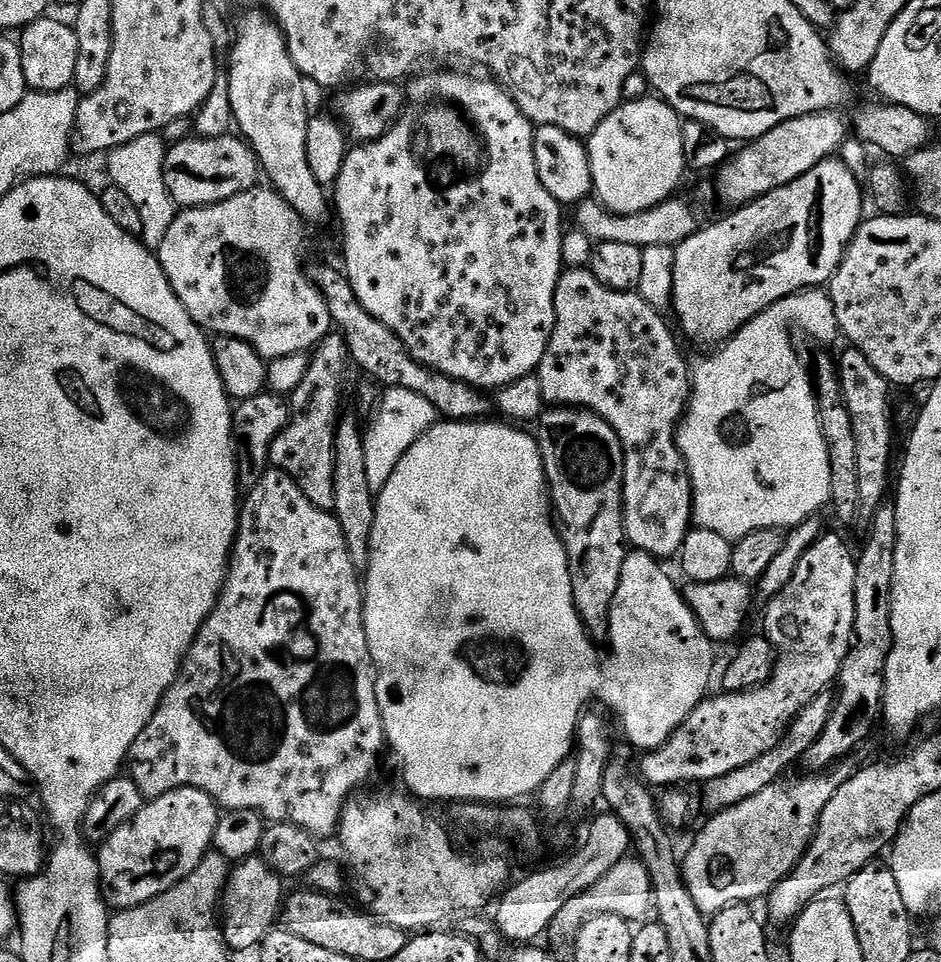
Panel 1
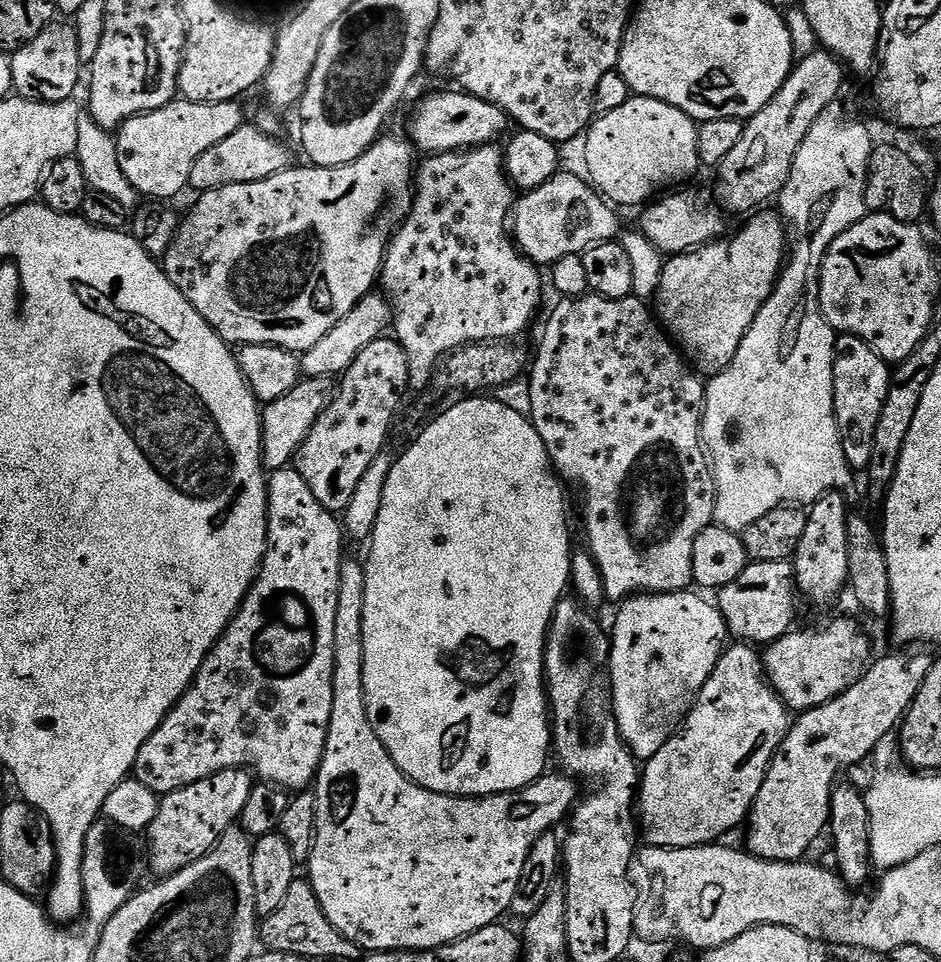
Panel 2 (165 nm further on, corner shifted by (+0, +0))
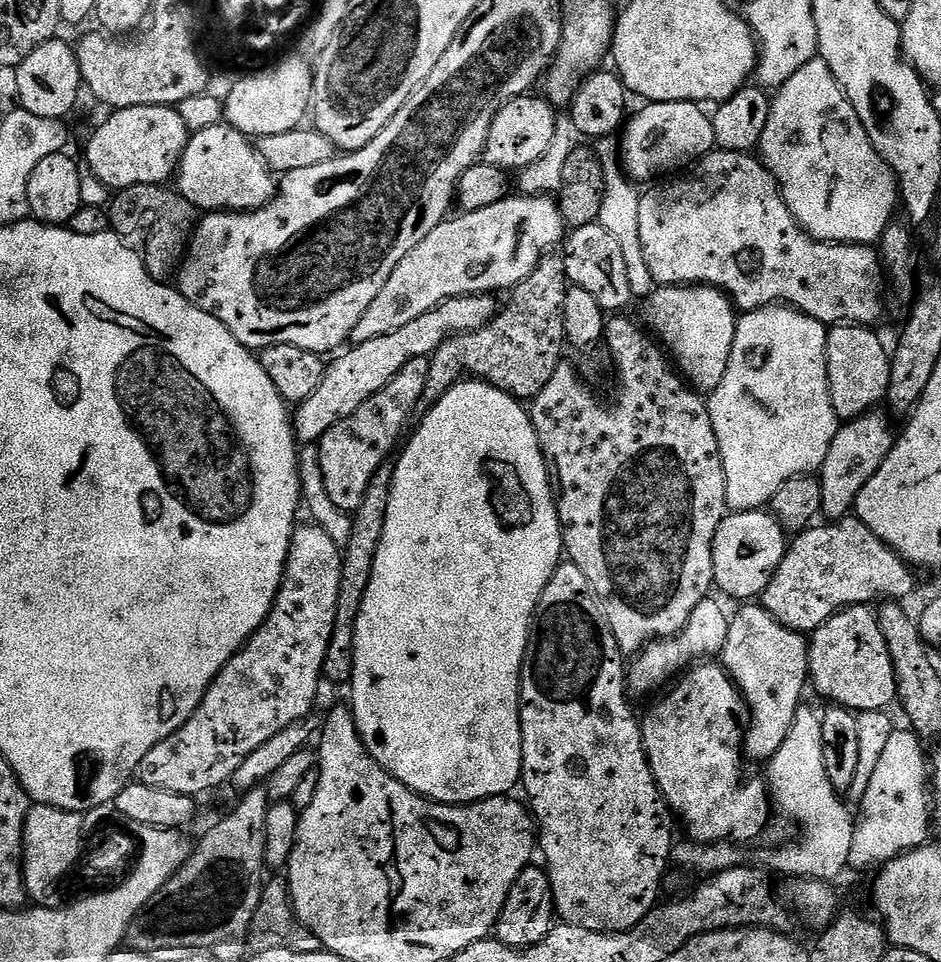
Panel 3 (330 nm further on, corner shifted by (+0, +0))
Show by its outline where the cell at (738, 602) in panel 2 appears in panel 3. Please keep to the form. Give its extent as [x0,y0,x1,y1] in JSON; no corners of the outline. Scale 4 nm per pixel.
[762,514,916,634]

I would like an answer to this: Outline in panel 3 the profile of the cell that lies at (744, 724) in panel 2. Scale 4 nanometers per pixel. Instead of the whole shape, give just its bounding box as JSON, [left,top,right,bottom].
[718,602,810,762]

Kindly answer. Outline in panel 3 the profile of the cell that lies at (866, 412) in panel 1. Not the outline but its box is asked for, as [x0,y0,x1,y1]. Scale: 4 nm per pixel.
[826,324,892,422]

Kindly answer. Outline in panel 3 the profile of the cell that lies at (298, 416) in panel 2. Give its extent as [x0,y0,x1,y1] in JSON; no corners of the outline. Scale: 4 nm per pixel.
[291,294,498,445]

